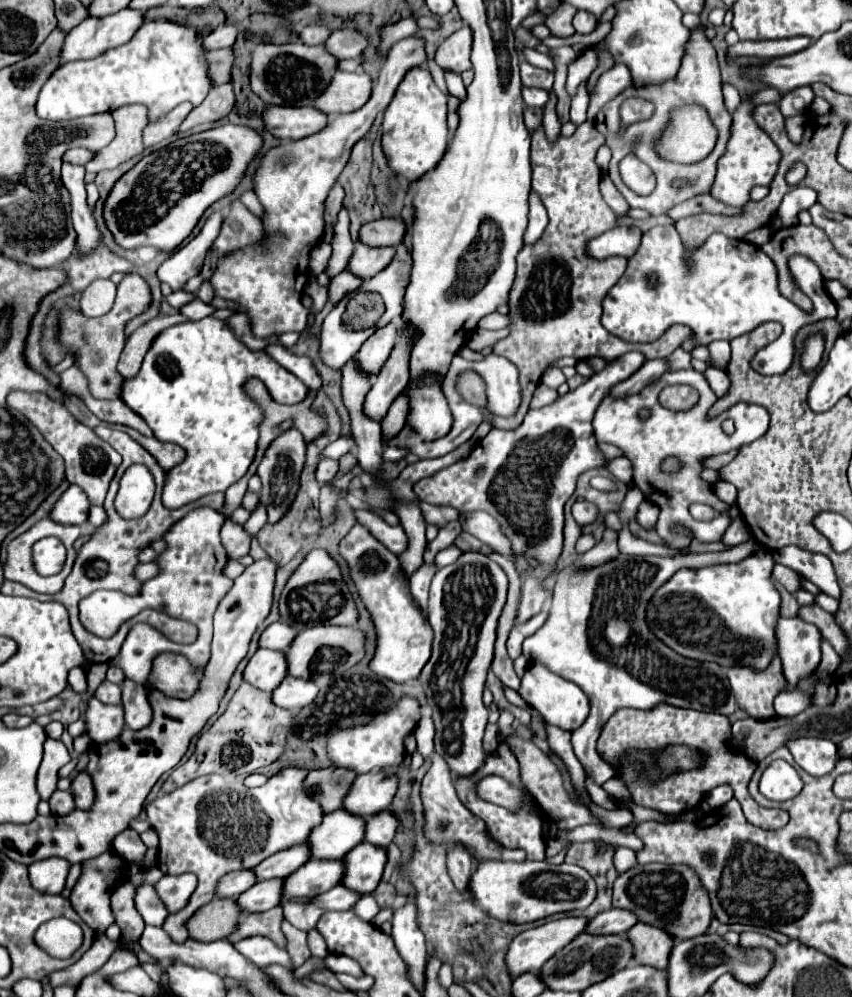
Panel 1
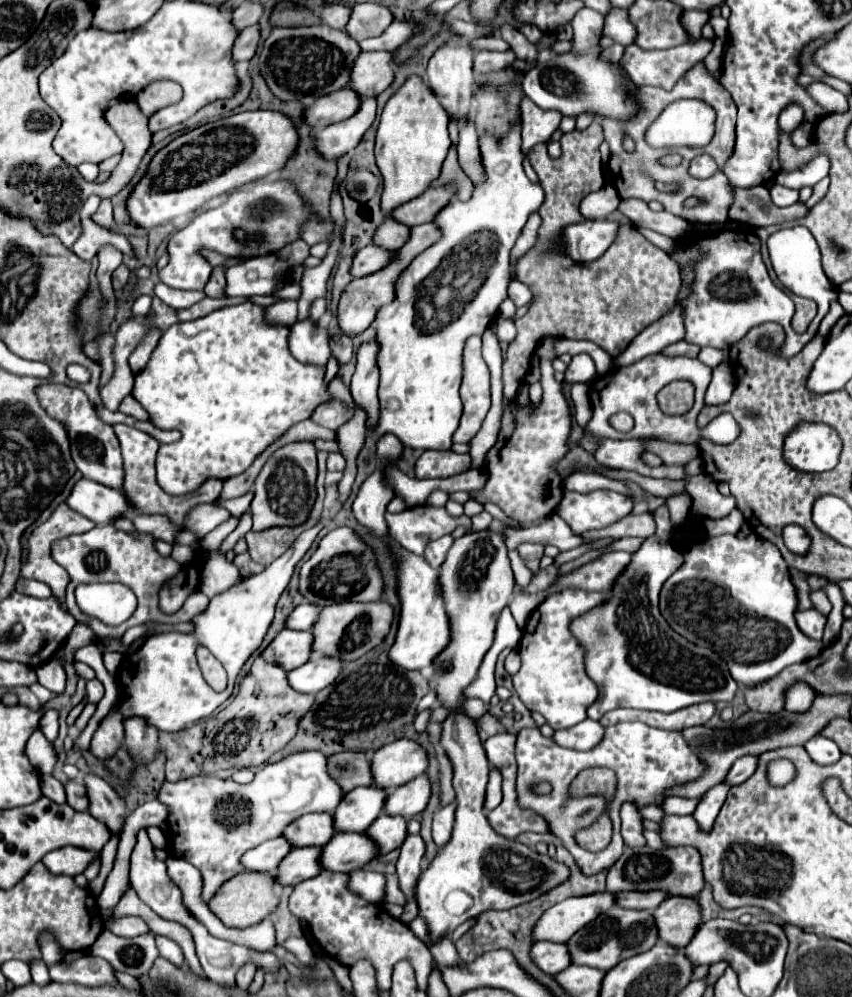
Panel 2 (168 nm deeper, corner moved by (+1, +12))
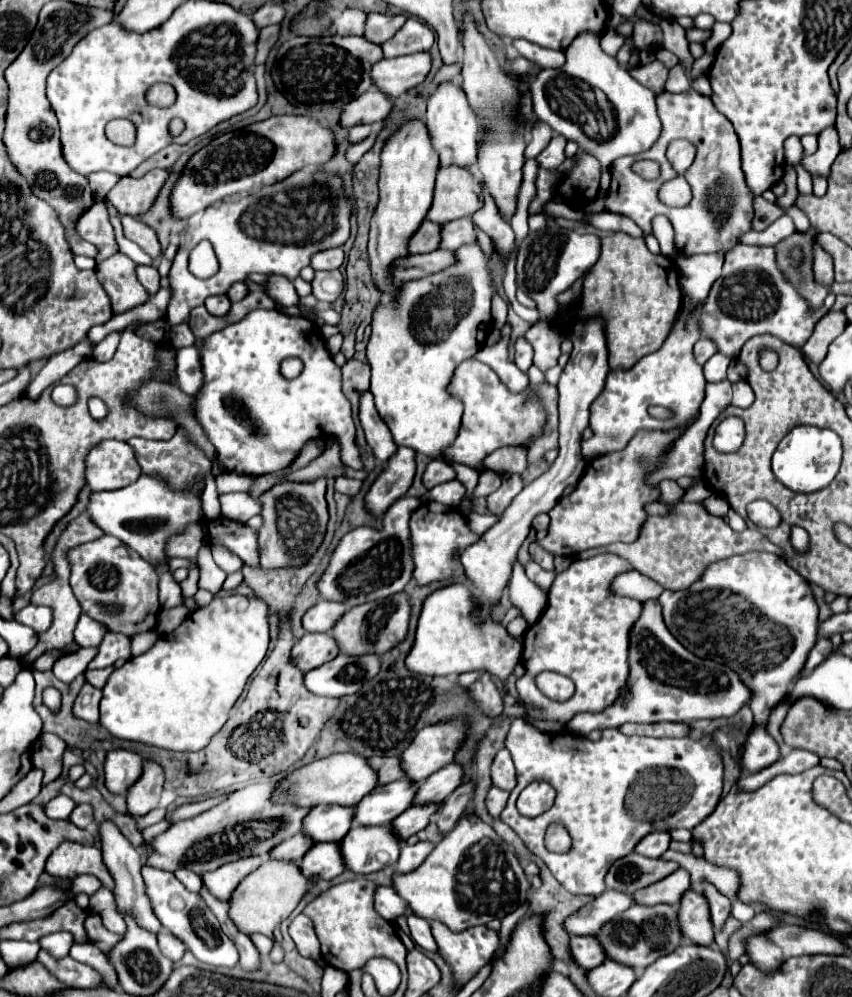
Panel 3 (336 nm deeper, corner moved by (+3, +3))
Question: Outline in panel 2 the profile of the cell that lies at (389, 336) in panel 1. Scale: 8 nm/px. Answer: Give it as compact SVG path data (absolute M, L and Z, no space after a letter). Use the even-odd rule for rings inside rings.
M378 341L362 343L356 351L356 371L352 377L352 397L362 407L368 409L368 425L376 425L378 421L378 381L380 381L380 369L378 369Z

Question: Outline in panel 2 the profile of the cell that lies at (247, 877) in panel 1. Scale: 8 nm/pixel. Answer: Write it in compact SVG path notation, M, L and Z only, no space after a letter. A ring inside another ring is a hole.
M276 837L270 839L262 845L258 845L256 849L250 849L242 855L242 865L246 871L258 871L258 873L272 873L278 863L282 861L282 857L286 857L286 853L290 853L290 845L286 843L286 839Z

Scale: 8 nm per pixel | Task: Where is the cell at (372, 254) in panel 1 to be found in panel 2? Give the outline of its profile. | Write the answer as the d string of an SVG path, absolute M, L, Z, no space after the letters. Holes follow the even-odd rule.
M386 217L384 223L374 231L372 243L382 247L382 249L394 249L396 251L396 249L400 249L406 243L408 233L410 233L410 227Z

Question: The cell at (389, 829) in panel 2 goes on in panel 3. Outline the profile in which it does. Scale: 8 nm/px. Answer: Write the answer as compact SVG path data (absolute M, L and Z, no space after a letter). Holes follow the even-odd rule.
M430 802L430 804L416 804L410 806L400 818L396 818L396 830L404 834L404 840L408 840L412 834L424 830L430 822L430 818L442 808L442 802Z

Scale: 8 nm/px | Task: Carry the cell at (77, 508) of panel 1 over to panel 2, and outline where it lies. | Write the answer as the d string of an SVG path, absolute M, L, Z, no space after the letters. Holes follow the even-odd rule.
M80 479L72 487L66 505L70 505L72 511L88 517L96 525L112 523L116 517L130 511L130 505L118 489L104 487L90 479Z

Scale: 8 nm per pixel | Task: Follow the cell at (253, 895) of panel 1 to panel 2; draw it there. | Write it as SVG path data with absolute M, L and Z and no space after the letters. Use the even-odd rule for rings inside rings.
M306 847L306 849L290 851L282 859L282 863L278 865L278 873L274 875L274 881L280 887L286 887L286 885L296 885L304 879L318 875L322 871L320 861L318 861L320 851L322 849L318 849L318 847Z

